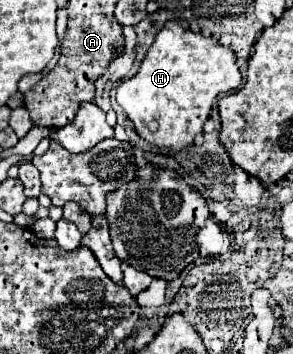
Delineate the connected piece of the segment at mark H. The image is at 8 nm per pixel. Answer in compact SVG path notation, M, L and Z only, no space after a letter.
M166 22L140 64L136 76L126 78L116 92L116 102L132 120L136 132L162 150L182 150L202 134L214 100L242 82L236 56L230 48L194 34L176 22Z

